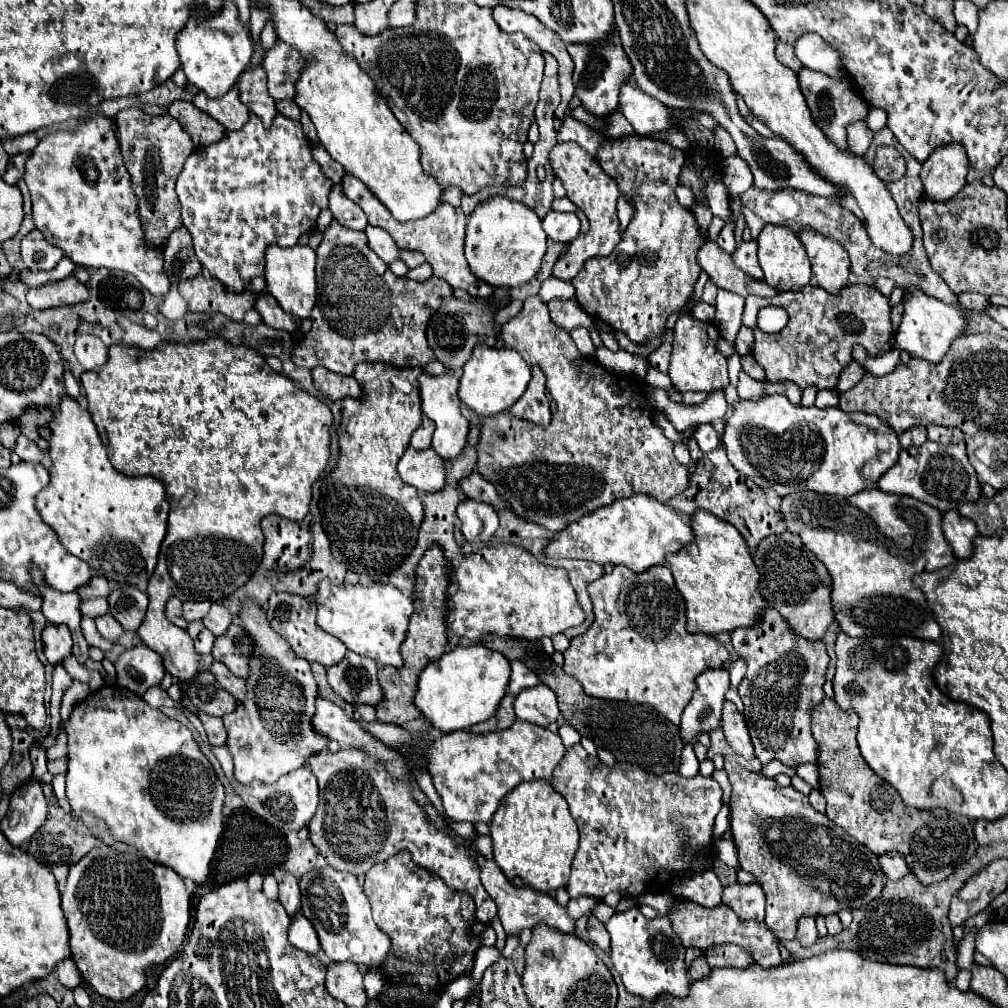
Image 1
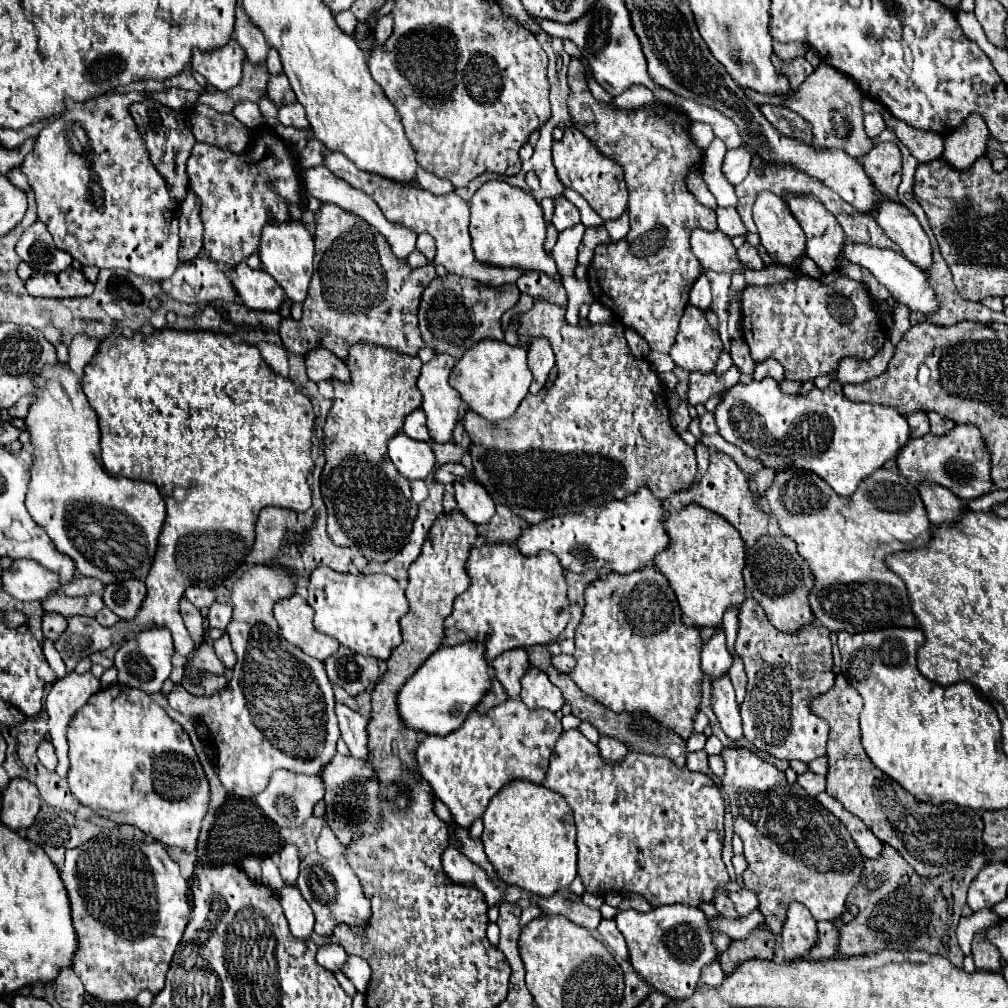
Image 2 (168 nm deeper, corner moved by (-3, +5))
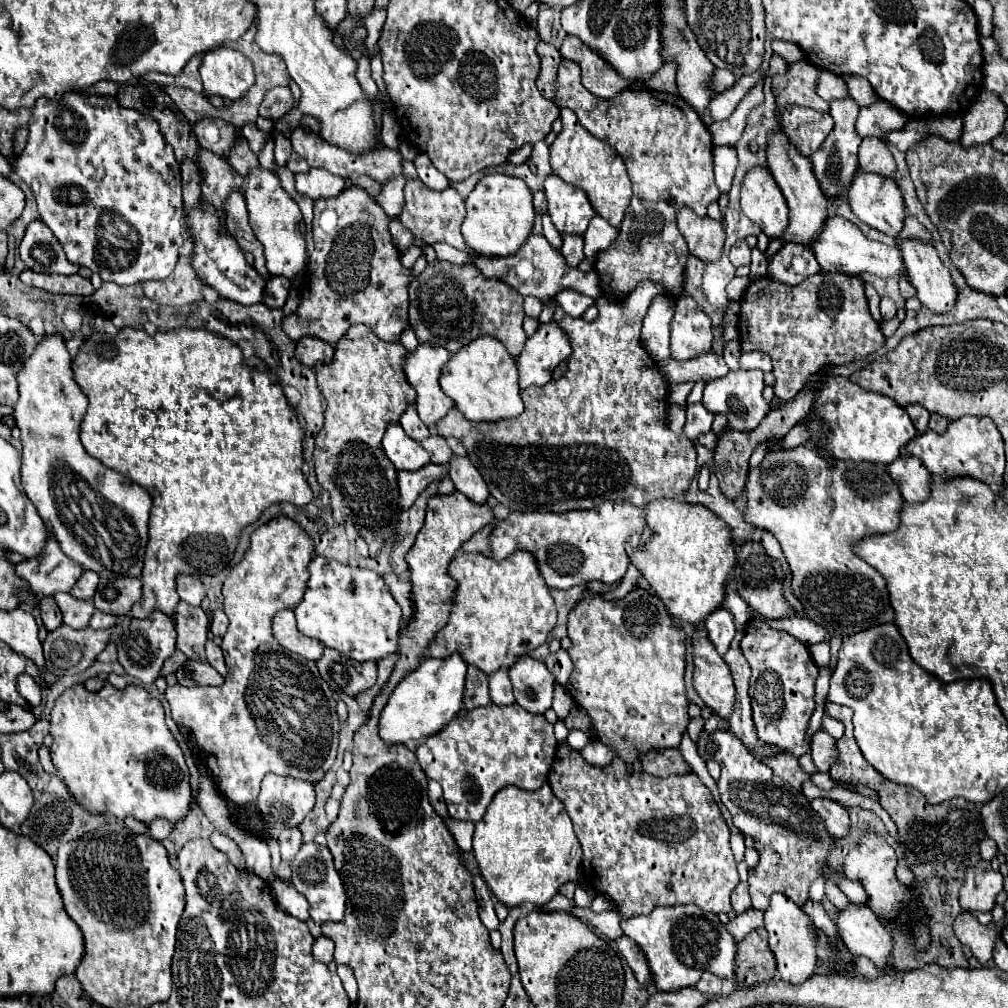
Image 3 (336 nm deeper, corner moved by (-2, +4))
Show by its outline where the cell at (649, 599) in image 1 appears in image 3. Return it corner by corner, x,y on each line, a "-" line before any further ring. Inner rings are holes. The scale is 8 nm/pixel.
635,588
631,590
625,598
621,600
613,600
613,602
607,602
607,600
599,600
599,598
585,598
583,602
579,602
573,612
569,614
569,626
567,626
567,634
571,634
571,648
567,650
571,660
573,660
573,672
569,676
569,682
567,682
567,692
569,696
587,712
587,716
591,718
591,724
593,724
593,730
597,734
597,740
603,742
605,746
609,746
619,758
623,758
623,762
627,764
627,772
631,774
633,772
633,762
639,762
643,754
647,754
649,750
655,750
655,748
677,748
679,742
681,742
681,736
683,732
687,730
687,724
689,724
689,716
687,716
687,696
685,696
685,682
683,682
683,672
685,672
685,634
681,630
677,630
673,624
671,624
671,618
669,618
669,612
665,608
665,604
655,596
655,594
649,594
641,588

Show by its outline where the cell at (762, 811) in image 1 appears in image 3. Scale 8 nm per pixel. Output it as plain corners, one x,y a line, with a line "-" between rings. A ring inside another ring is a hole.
701,730
697,752
701,758
721,764
721,780
717,782
721,802
731,812
733,824
755,838
759,864
749,870
749,894
753,908
765,910
771,894
775,892
781,892
797,906
803,906
809,900
811,882
821,876
823,860
829,858
833,848
833,842
823,830
823,820
811,810
807,798
803,808
803,794
789,782
775,776
773,770
759,762
729,730
715,730
711,734

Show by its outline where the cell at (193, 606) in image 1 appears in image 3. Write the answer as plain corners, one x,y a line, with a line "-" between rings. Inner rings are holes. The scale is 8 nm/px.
183,574
177,578
177,594
183,602
187,602
191,606
199,606
205,596
205,588
197,576

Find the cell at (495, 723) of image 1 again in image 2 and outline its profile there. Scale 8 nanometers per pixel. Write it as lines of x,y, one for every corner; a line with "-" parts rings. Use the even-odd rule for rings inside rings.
494,679
494,681
492,681
492,689
486,693
484,701
480,701
480,705
476,707
476,711
478,711
480,715
484,715
484,713
488,713
492,707
504,703
506,699
508,699
508,695
504,693
504,687
500,685
500,681

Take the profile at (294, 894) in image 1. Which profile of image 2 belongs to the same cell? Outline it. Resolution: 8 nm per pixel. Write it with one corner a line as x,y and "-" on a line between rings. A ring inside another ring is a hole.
286,845
280,853
280,873
282,873
282,879
284,883
288,885
296,885
296,877
298,877
298,865
300,865
300,855
298,855
298,849
294,845

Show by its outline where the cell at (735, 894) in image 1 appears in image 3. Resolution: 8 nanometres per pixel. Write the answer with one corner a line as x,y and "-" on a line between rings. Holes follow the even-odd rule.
739,882
737,884
737,888
731,894
731,902
733,902
733,910
737,914
745,912
751,906
751,898
749,898
749,890
747,890
747,884
745,882

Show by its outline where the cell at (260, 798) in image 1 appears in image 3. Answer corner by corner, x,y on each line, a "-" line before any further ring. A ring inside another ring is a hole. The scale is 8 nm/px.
267,774
261,782
257,806
267,826
295,828
315,806
315,786
305,780

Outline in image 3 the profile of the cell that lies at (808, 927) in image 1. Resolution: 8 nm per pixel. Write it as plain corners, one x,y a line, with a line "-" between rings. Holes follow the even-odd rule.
773,894
771,902
765,910
765,930
769,932
769,948
777,958
777,972
779,978
791,984
801,984
807,978
811,978
817,966
817,956
815,956
815,934
813,934
813,922
805,916
805,912
791,902
783,894

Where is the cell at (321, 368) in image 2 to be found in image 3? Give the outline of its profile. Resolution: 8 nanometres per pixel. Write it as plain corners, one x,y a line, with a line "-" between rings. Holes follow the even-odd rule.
301,338
295,344
295,356
305,366
315,366
315,362
329,364
333,360
333,346
317,338

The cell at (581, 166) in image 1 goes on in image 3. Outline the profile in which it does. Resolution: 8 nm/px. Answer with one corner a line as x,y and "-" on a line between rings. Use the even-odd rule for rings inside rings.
569,108
561,110
561,122
563,122
563,130
557,134
555,142
551,144
553,174
557,174
567,184
583,188
597,214
603,216
607,222
611,222
611,226
619,226
633,196
631,180
627,176
627,168
621,154
607,142
589,134
579,124
575,112
571,112

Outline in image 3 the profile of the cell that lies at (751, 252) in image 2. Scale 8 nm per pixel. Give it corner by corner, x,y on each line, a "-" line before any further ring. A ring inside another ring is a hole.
737,240
729,252
729,260
731,264
737,268
737,266
747,266
751,264
751,248
747,246
745,240

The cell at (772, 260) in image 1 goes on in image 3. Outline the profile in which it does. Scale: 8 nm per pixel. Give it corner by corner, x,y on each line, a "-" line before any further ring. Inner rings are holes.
765,166
747,170
741,184
741,210
769,238
779,238
787,228
787,204

